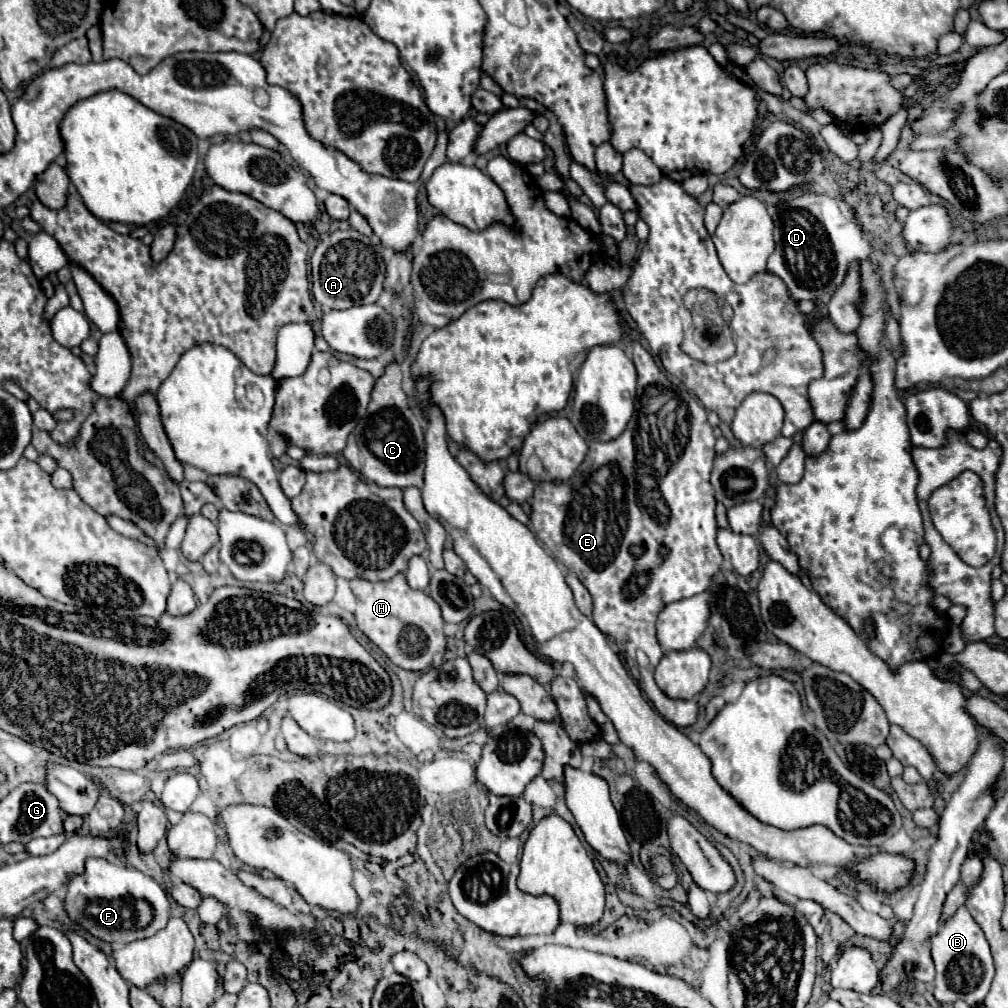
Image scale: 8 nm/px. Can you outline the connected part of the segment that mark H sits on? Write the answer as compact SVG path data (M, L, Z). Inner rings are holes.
M396 574L388 582L368 582L362 578L350 580L350 588L356 596L356 624L358 628L400 668L426 670L432 664L436 652L444 652L446 636L442 632L444 620L440 606L424 592L412 590L406 584L404 574Z

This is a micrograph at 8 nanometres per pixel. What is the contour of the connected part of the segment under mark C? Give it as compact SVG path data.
M396 362L386 368L386 374L376 380L368 414L358 422L356 430L348 436L348 446L344 448L344 458L350 466L364 478L378 486L396 488L422 488L424 484L424 420L408 406L408 396L400 388L402 372Z

